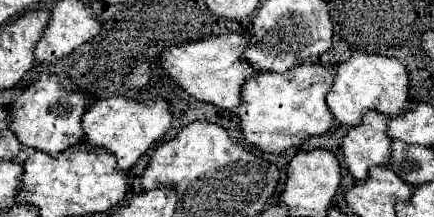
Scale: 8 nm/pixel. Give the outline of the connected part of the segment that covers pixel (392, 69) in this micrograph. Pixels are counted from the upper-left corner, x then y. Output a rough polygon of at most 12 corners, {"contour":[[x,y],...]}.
{"contour":[[379,54],[341,62],[327,94],[333,118],[399,116],[405,66]]}

